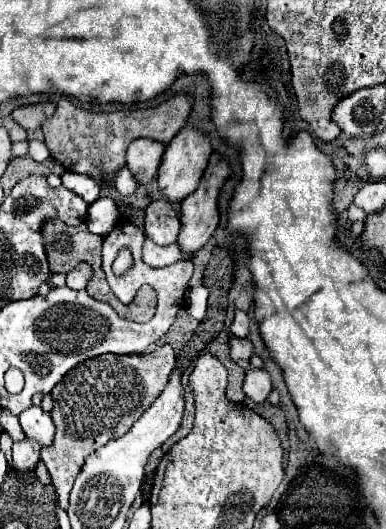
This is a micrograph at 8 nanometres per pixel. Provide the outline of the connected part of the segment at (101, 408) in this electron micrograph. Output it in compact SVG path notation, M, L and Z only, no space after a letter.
M168 344L146 354L102 354L78 364L76 368L72 368L72 372L68 372L68 376L64 376L64 380L60 380L60 384L56 384L56 388L52 390L54 406L50 410L56 434L54 442L40 450L40 460L50 472L58 502L64 510L68 506L72 484L86 456L90 456L110 440L124 436L132 428L132 424L162 394L164 386L168 384L170 372L174 370L174 360L174 350Z

